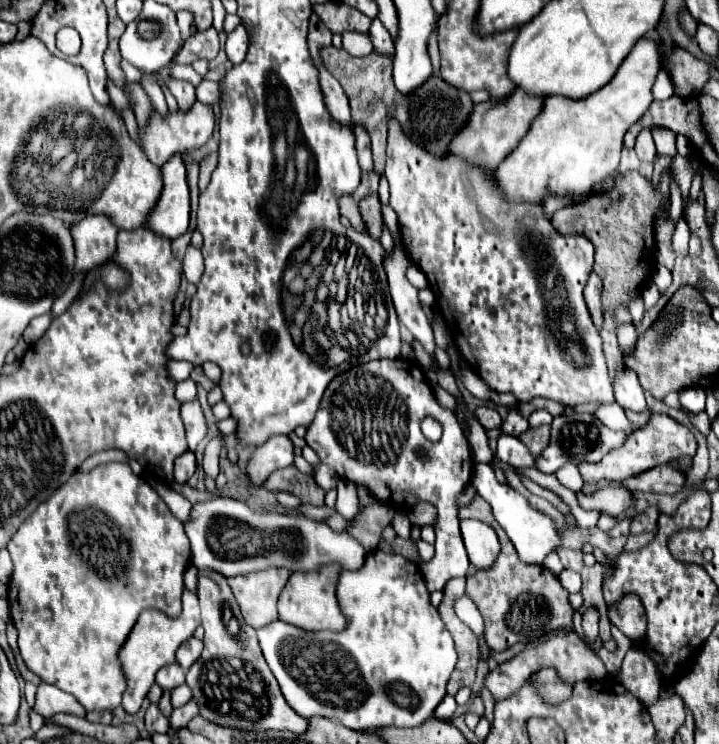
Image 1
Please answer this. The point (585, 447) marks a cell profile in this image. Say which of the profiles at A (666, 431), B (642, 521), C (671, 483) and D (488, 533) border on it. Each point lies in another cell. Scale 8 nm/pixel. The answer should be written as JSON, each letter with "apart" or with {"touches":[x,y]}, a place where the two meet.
{"A":{"touches":[606,453]},"B":"apart","C":"apart","D":"apart"}

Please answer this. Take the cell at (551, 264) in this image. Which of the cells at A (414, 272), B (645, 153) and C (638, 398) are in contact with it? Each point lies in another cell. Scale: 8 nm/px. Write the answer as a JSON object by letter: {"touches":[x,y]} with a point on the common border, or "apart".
{"A":{"touches":[422,271]},"B":"apart","C":{"touches":[614,394]}}

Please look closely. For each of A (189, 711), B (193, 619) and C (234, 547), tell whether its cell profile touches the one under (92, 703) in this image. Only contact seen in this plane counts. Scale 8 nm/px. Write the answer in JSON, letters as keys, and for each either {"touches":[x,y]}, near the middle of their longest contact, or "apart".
{"A":"apart","B":{"touches":[131,630]},"C":{"touches":[189,542]}}

